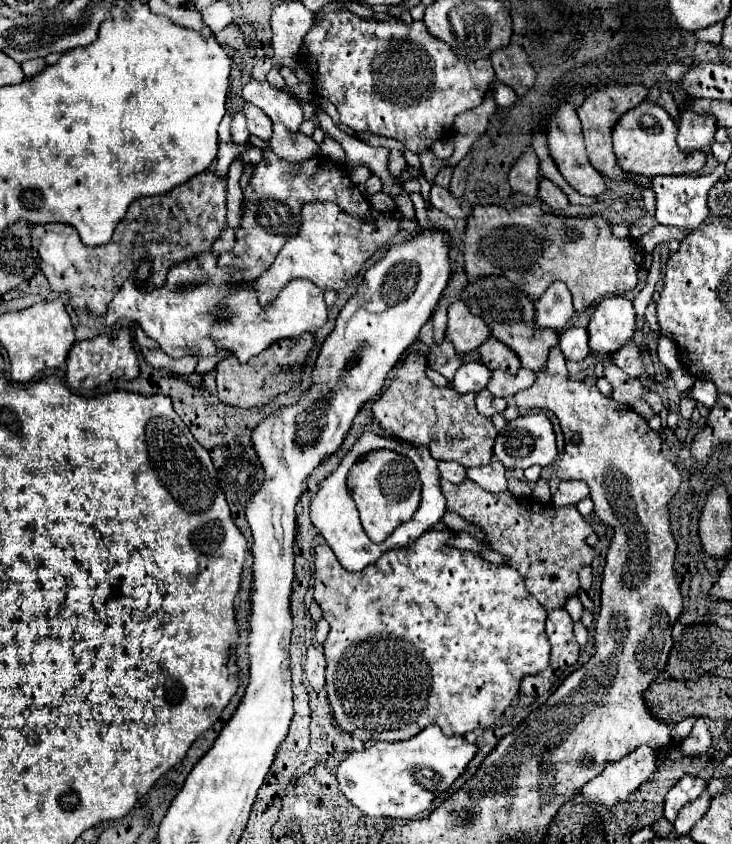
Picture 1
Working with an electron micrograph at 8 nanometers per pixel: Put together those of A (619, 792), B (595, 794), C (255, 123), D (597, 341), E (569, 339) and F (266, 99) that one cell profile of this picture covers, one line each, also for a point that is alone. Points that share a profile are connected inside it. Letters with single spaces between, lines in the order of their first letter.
A B
C
D
E
F

